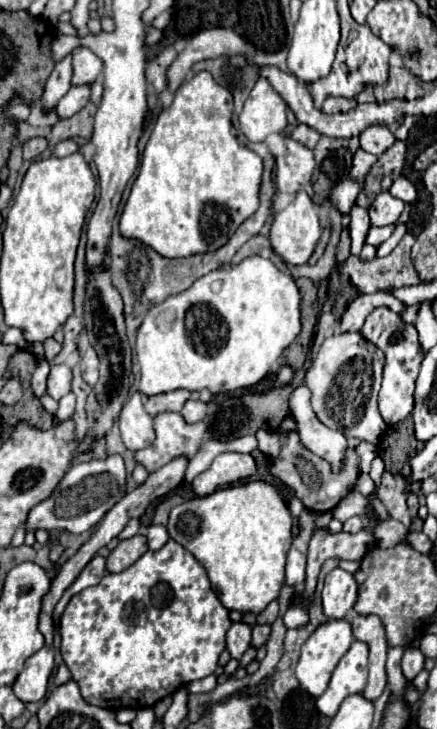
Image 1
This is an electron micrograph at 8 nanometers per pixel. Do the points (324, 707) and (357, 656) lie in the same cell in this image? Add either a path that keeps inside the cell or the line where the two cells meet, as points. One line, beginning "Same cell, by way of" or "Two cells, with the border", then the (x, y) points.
Same cell, by way of (341, 683)

